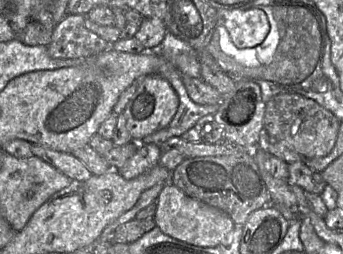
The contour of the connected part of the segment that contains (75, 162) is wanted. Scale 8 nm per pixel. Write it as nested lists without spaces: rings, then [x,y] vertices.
[[[32,144],[31,151],[34,156],[41,158],[72,180],[86,181],[92,176],[87,167],[74,155],[64,153]]]

